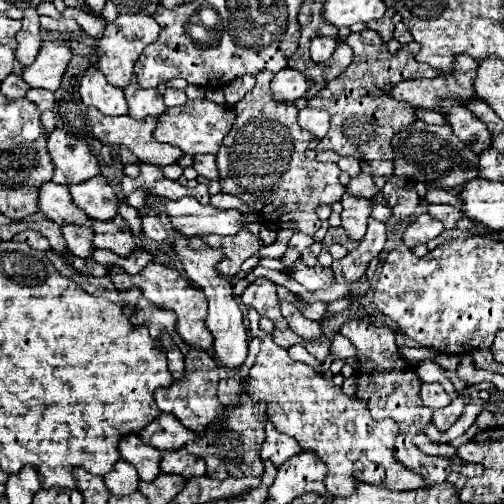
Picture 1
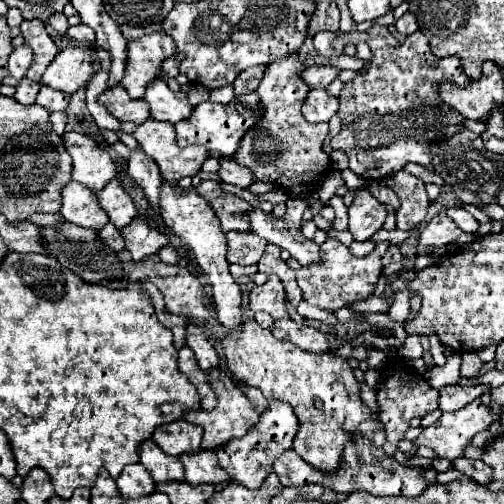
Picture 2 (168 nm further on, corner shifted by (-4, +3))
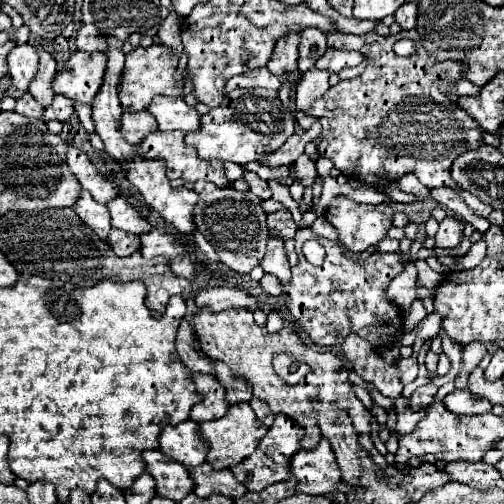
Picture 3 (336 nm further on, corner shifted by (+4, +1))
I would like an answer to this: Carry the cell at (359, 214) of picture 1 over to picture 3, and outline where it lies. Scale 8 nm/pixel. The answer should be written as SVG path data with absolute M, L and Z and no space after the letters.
M344 195L332 199L326 209L326 219L336 227L338 241L350 251L366 251L384 239L392 225L392 207L388 203L366 205Z

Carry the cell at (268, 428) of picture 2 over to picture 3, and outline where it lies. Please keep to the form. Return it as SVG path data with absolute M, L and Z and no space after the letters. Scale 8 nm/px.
M276 415L272 427L268 429L268 435L264 435L264 439L260 439L260 443L256 445L256 451L248 459L244 459L236 467L232 467L234 477L246 487L246 491L262 491L272 483L290 479L288 463L290 463L292 455L300 449L302 437L304 437L304 429L298 423L294 423L286 415Z

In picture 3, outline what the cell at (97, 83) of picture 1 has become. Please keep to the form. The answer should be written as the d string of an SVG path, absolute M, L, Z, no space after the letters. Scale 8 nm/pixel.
M124 111L120 117L120 133L132 145L138 145L150 131L156 129L156 119L148 111Z

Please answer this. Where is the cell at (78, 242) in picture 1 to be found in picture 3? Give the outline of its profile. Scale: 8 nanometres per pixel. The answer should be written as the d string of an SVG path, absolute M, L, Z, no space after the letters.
M112 229L110 235L108 235L108 239L106 239L106 243L114 249L114 253L118 257L132 255L140 247L138 235L132 235L132 233L126 233L126 231L120 231L120 229Z

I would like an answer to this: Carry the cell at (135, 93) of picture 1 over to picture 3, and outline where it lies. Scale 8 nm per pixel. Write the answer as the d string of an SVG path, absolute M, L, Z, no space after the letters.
M156 95L156 99L152 99L148 111L154 115L158 129L160 131L196 131L200 127L200 115L194 107L190 107L182 97L164 97L164 95Z

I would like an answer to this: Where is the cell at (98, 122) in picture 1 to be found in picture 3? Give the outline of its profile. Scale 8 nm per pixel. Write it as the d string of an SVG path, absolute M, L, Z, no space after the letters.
M152 131L140 143L140 153L144 159L156 159L166 163L168 179L184 179L184 181L212 181L218 187L230 185L224 177L222 161L206 161L196 155L194 147L184 145L182 131Z

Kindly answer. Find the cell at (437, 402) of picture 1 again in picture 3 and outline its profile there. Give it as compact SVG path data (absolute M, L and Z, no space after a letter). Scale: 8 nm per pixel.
M454 389L444 397L444 407L456 415L476 415L476 413L488 413L492 409L492 403L488 399L476 399L468 389Z

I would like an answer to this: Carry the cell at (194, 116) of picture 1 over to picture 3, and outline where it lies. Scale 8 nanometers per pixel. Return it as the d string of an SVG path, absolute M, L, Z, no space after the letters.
M234 89L234 95L226 97L216 109L210 109L206 115L200 117L200 129L186 133L184 143L196 147L198 155L202 159L220 159L220 161L232 161L232 163L248 163L256 161L264 153L272 153L284 145L284 141L294 133L294 117L292 111L282 107L278 103L276 91L270 89Z

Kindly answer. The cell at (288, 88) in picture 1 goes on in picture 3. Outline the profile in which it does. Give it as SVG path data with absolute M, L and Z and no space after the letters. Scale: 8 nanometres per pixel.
M328 49L318 61L316 67L324 69L328 73L340 73L346 67L354 67L362 61L362 53L358 51L338 51L338 49Z

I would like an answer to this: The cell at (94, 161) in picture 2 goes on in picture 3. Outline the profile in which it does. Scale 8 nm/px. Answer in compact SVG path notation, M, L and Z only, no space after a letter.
M68 145L66 157L68 157L70 171L76 175L82 189L86 189L94 197L94 201L108 203L110 199L114 199L118 195L118 191L112 187L108 177L96 169L96 165L88 159L88 155L84 151L76 149L74 145Z

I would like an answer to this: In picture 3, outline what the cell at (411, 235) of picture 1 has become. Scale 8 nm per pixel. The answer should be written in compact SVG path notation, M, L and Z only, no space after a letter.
M446 217L442 223L440 223L440 229L438 233L434 235L434 241L436 241L436 247L442 247L442 249L452 249L452 247L458 247L460 239L462 239L462 221L454 219L454 217Z

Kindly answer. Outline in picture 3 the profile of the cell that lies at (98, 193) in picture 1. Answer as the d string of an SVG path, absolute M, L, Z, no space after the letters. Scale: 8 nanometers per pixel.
M116 197L112 201L106 203L110 215L112 215L112 227L114 229L122 229L122 231L128 231L128 233L146 233L150 227L150 223L140 217L140 213L124 199L124 197Z

